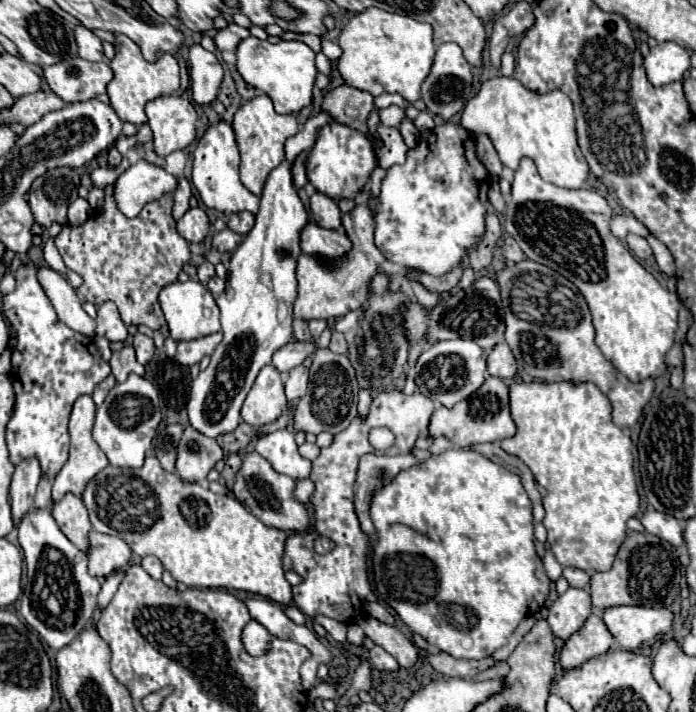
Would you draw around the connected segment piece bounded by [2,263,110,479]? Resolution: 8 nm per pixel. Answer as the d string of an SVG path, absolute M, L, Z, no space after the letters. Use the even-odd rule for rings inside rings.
M32 263L20 265L16 271L16 289L8 295L2 297L2 313L6 321L16 329L18 345L12 351L12 371L10 379L14 383L14 393L16 393L16 405L14 413L6 425L6 443L10 451L10 461L18 465L24 459L36 457L42 465L42 475L54 479L54 475L62 469L62 465L68 459L68 417L72 411L74 401L80 395L90 395L94 387L110 373L110 365L102 359L100 351L94 347L94 341L86 335L80 335L66 327L56 317L56 311L46 297L44 289L40 287L36 279L38 267Z

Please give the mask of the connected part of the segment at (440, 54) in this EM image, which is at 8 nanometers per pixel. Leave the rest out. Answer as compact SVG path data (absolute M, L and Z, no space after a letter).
M442 43L436 49L434 65L422 83L422 101L426 103L426 111L448 121L456 113L460 113L466 101L472 97L470 89L472 89L472 73L470 73L470 65L462 55L462 49L456 43Z

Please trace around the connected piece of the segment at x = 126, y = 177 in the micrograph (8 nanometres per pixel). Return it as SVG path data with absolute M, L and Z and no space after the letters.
M140 159L114 181L114 201L126 217L136 217L144 205L160 199L162 193L172 193L174 187L176 177Z

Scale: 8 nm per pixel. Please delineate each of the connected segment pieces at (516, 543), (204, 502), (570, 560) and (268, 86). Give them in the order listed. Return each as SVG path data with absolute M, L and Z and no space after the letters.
M456 447L404 471L394 483L374 493L370 515L378 523L404 523L440 543L438 567L408 567L408 571L416 569L414 573L420 575L382 575L382 567L376 567L374 581L380 597L400 615L412 633L420 633L430 645L456 659L484 659L504 647L518 623L536 613L548 595L550 579L534 549L532 507L520 477L472 449Z
M148 455L140 469L114 465L104 467L88 481L82 493L82 501L88 509L90 523L98 533L124 539L132 553L138 557L158 557L164 571L168 571L176 581L182 581L188 587L240 589L268 597L282 605L292 603L292 587L284 579L282 571L282 553L288 533L262 523L236 497L216 495L200 483L186 483L176 473L164 471L156 455Z
M532 381L532 383L512 383L510 385L510 413L512 419L516 423L516 435L512 439L504 439L500 441L500 447L510 453L516 455L518 459L522 459L530 471L534 473L534 479L538 485L542 485L546 489L546 497L544 501L544 509L546 509L546 519L544 519L544 527L548 531L548 543L552 545L552 553L558 559L558 563L562 567L578 567L584 569L588 573L594 571L608 571L612 567L614 555L618 551L618 547L622 545L622 539L626 539L626 521L630 517L634 517L638 513L638 505L640 505L640 497L636 491L636 481L634 481L634 469L632 469L632 441L628 437L628 433L620 427L616 427L612 423L610 417L610 401L606 395L602 395L598 391L596 385L592 383L570 383L570 381L562 381L562 383L548 383L548 381Z
M248 37L238 45L236 57L238 57L236 67L242 79L254 89L266 93L272 99L276 113L296 115L302 107L306 107L312 101L312 89L318 71L314 65L314 51L306 43L282 39L280 43L274 45L270 41Z

